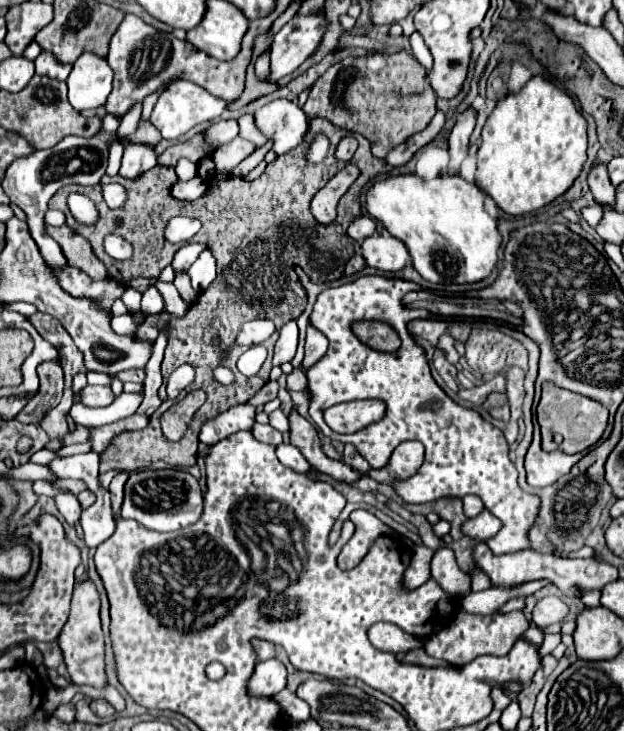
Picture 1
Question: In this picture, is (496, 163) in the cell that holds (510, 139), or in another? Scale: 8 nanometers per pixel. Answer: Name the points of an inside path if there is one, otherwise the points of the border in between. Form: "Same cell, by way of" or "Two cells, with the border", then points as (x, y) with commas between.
Same cell, by way of (506, 150)

